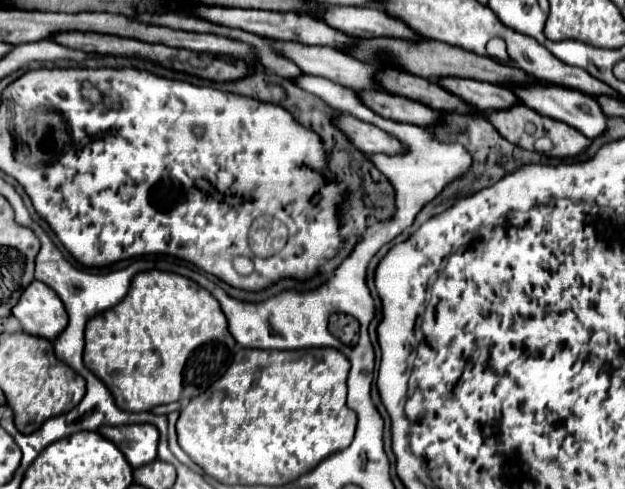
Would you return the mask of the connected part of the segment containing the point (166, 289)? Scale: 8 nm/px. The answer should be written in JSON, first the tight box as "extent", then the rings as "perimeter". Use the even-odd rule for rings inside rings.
{"extent":[83,269,235,411],"perimeter":[[[159,269],[137,273],[133,277],[133,283],[131,283],[129,293],[125,295],[125,299],[121,303],[117,303],[115,307],[111,307],[109,311],[103,311],[97,317],[89,319],[89,323],[85,327],[85,353],[83,353],[83,361],[111,389],[117,407],[121,407],[123,411],[149,411],[155,405],[165,405],[165,403],[179,401],[187,383],[197,385],[197,395],[203,393],[209,385],[213,385],[227,371],[229,363],[233,361],[233,353],[235,353],[235,339],[231,337],[231,333],[227,329],[227,319],[225,319],[225,315],[223,315],[217,299],[207,289],[203,289],[201,285],[197,285],[193,279],[177,275],[177,273],[169,273],[169,271],[159,271]]]}

